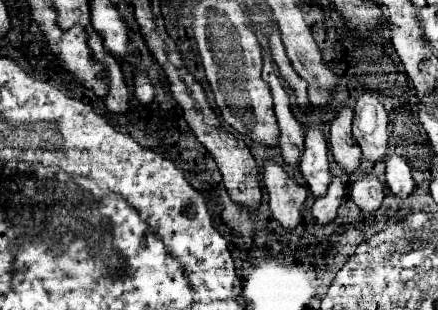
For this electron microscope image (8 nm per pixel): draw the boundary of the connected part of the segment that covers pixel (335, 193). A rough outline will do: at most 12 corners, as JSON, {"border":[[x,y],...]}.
{"border":[[333,178],[323,198],[311,212],[317,224],[325,226],[337,218],[345,188]]}

